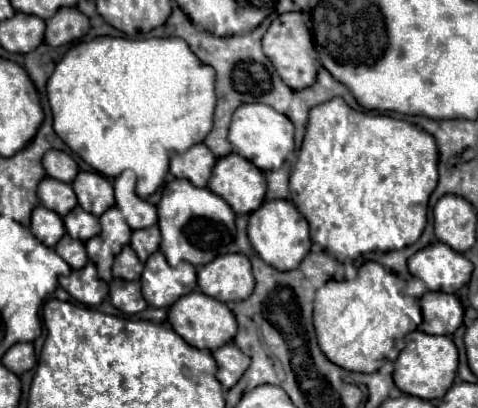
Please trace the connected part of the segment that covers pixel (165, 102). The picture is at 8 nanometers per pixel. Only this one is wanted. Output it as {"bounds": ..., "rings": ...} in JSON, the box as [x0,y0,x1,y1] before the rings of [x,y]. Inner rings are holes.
{"bounds":[47,37,215,199],"rings":[[[95,37],[91,41],[81,41],[77,45],[73,45],[65,57],[57,63],[53,75],[47,81],[47,99],[53,111],[53,127],[55,133],[63,139],[65,145],[69,145],[69,149],[73,153],[77,153],[85,163],[89,163],[95,171],[99,171],[105,177],[117,177],[121,175],[125,169],[131,169],[137,173],[137,195],[141,199],[147,199],[151,193],[155,193],[161,183],[165,181],[165,175],[169,171],[169,157],[173,153],[183,153],[185,149],[203,143],[205,137],[209,135],[211,127],[213,127],[213,109],[215,109],[215,91],[213,91],[213,83],[215,83],[215,71],[209,65],[203,65],[195,53],[187,47],[187,43],[179,37],[169,37],[169,39],[143,39],[143,41],[135,41],[135,39],[125,39],[125,37]]]}

